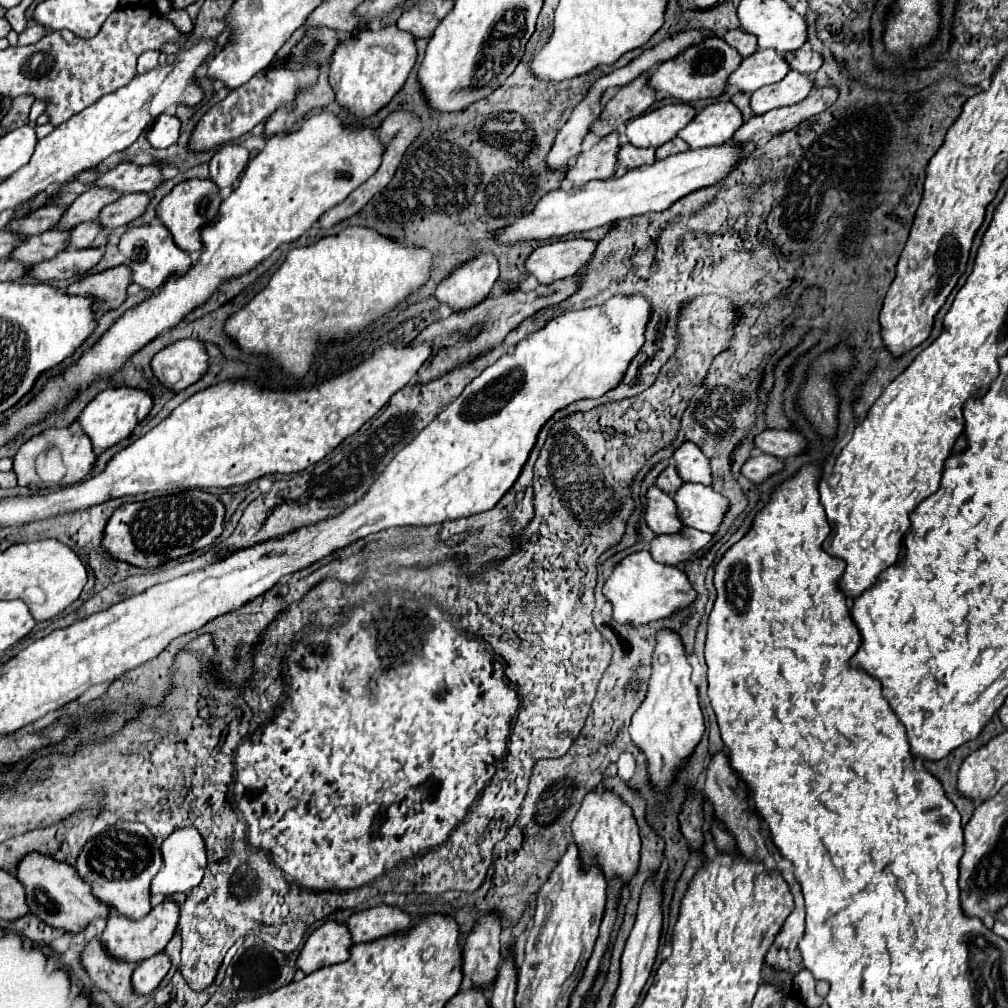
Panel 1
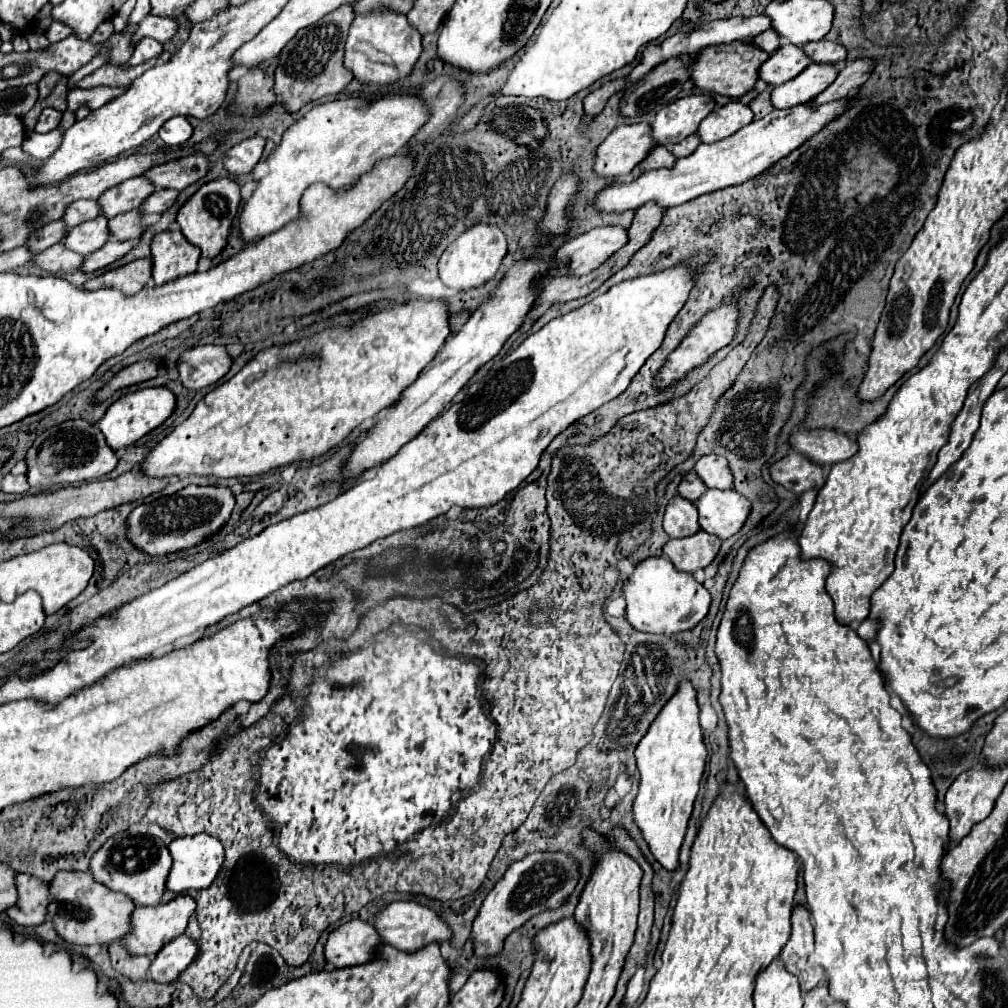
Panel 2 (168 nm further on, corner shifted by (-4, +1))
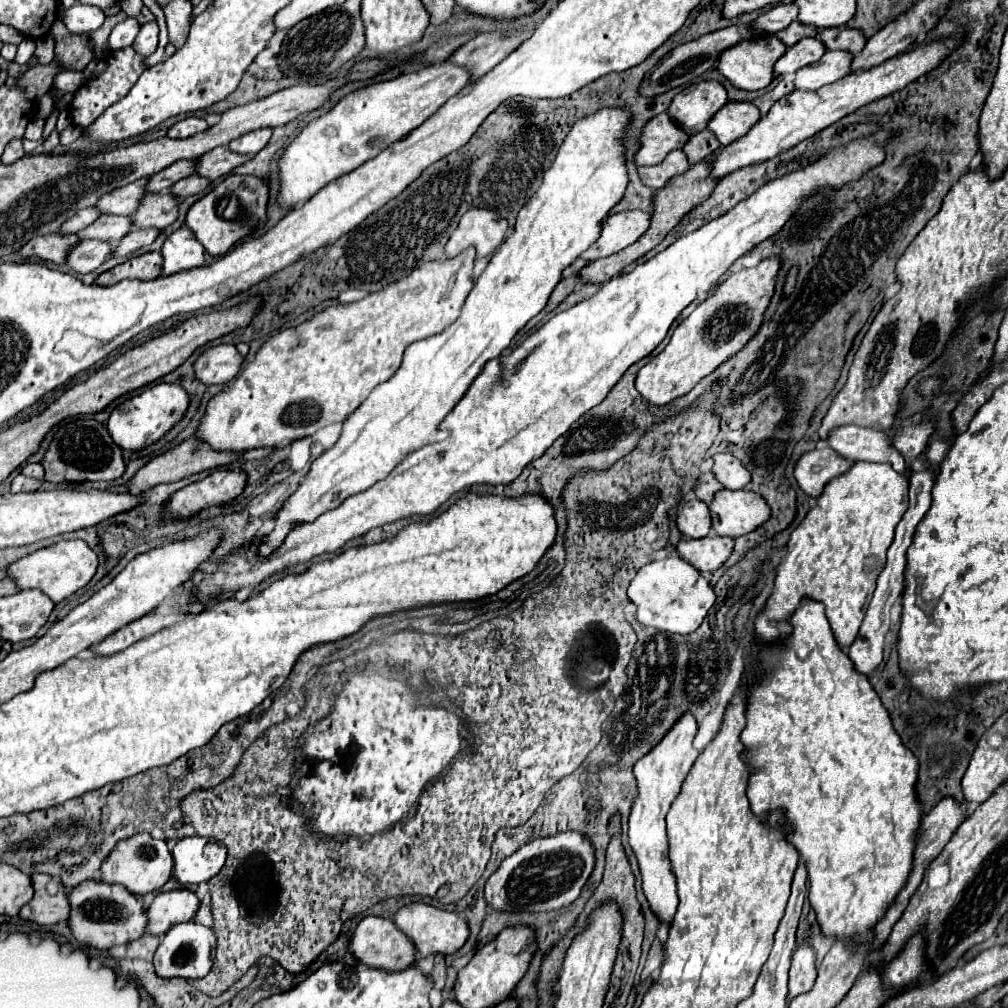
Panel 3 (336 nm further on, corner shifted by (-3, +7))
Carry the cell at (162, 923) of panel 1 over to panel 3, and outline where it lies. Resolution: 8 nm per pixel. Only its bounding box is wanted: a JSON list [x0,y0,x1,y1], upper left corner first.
[147,888,199,936]

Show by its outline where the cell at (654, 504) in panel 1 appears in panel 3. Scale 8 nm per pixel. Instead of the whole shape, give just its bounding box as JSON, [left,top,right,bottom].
[677,498,711,538]

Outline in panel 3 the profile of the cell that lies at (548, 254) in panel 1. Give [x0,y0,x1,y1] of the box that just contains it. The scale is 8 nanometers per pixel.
[583,210,649,262]

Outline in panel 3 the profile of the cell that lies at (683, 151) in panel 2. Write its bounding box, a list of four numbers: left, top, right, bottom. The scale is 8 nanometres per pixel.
[683,130,721,166]

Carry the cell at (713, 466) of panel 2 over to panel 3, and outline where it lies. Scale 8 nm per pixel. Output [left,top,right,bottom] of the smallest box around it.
[713,454,751,490]

